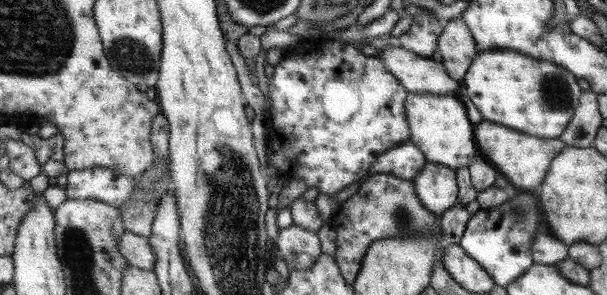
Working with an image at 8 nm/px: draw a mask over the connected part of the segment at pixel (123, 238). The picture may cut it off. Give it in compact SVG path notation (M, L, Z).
M123 232L119 236L119 251L129 266L147 271L154 269L155 255L151 251L147 238L139 237L131 232Z

